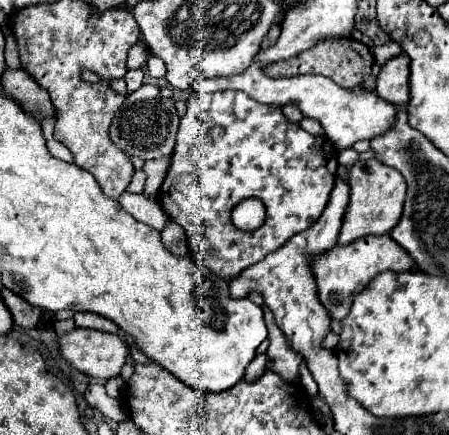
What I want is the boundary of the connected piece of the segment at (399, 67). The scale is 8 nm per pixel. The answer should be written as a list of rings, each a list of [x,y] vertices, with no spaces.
[[[405,53],[389,59],[381,67],[375,93],[395,107],[409,103],[409,57]]]

